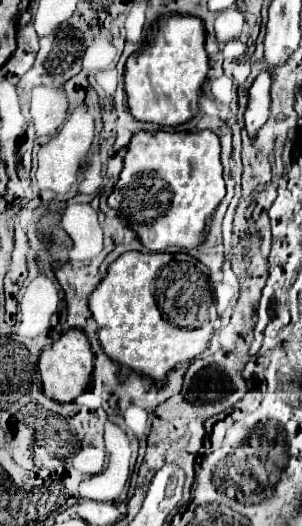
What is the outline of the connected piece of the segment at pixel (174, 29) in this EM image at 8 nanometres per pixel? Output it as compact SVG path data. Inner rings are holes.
M166 16L158 22L154 44L136 52L126 62L124 90L130 114L140 122L178 126L198 114L198 98L208 72L204 26L196 16Z

